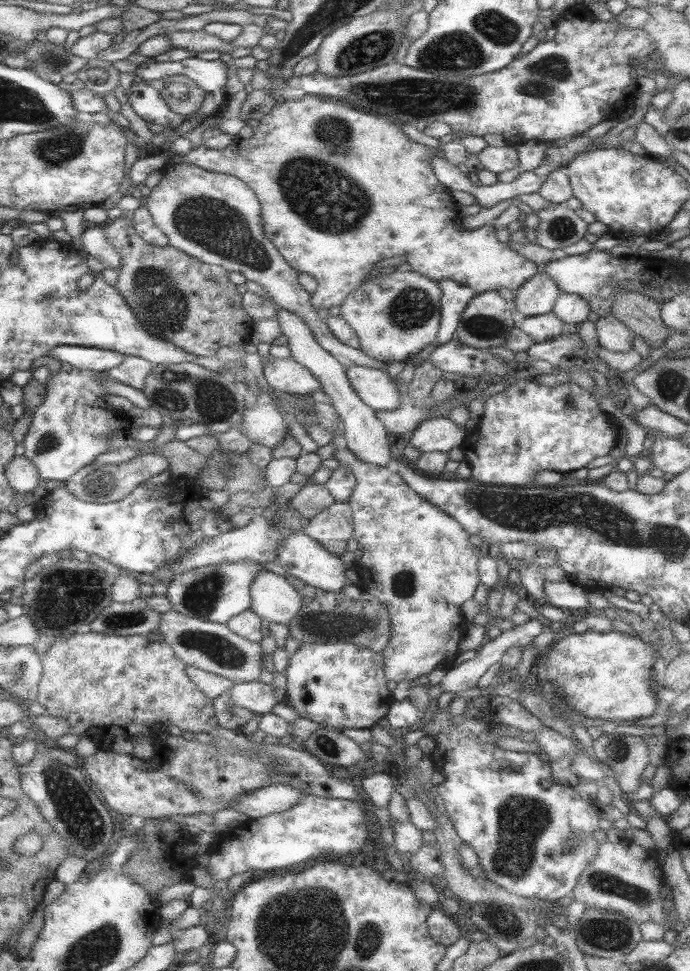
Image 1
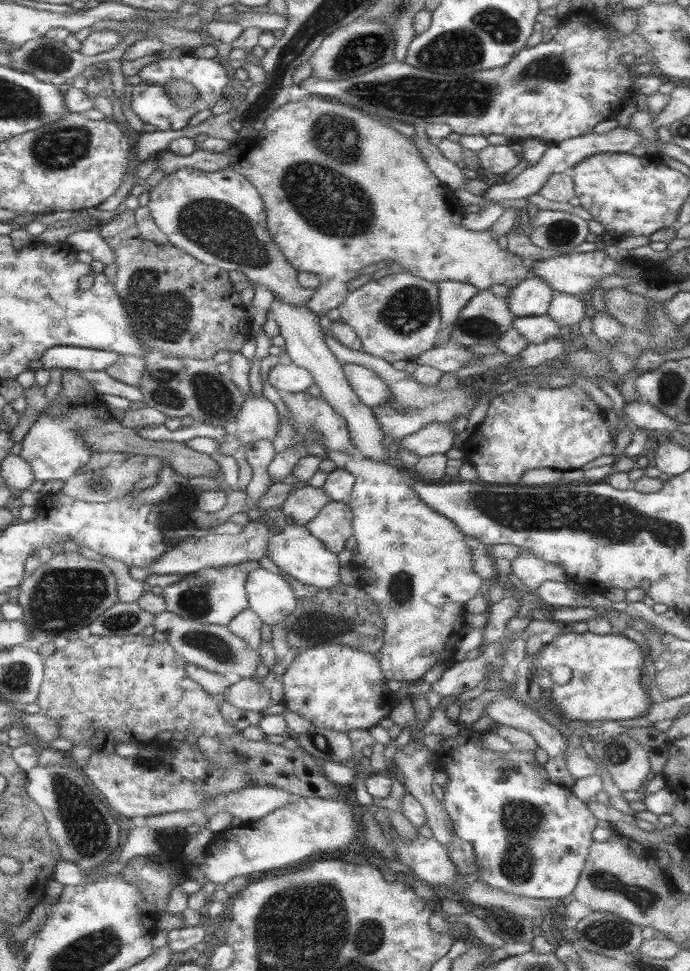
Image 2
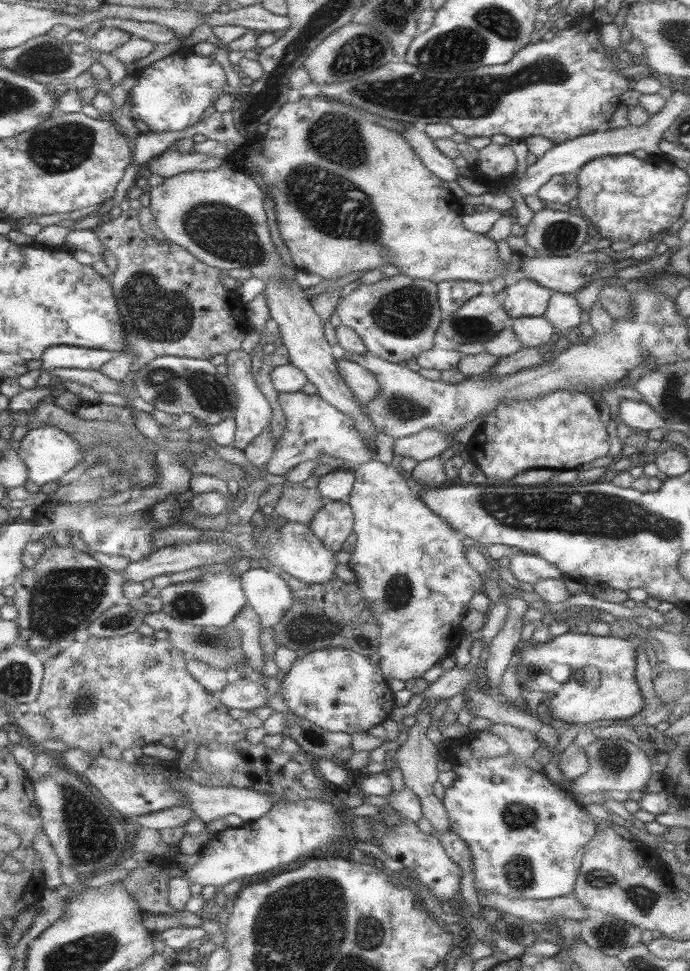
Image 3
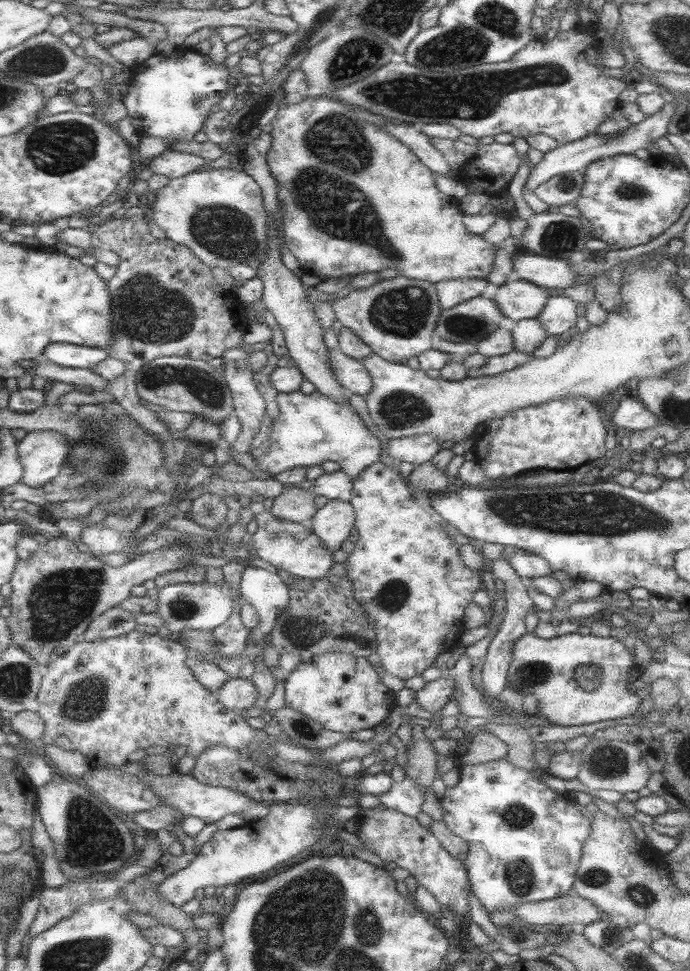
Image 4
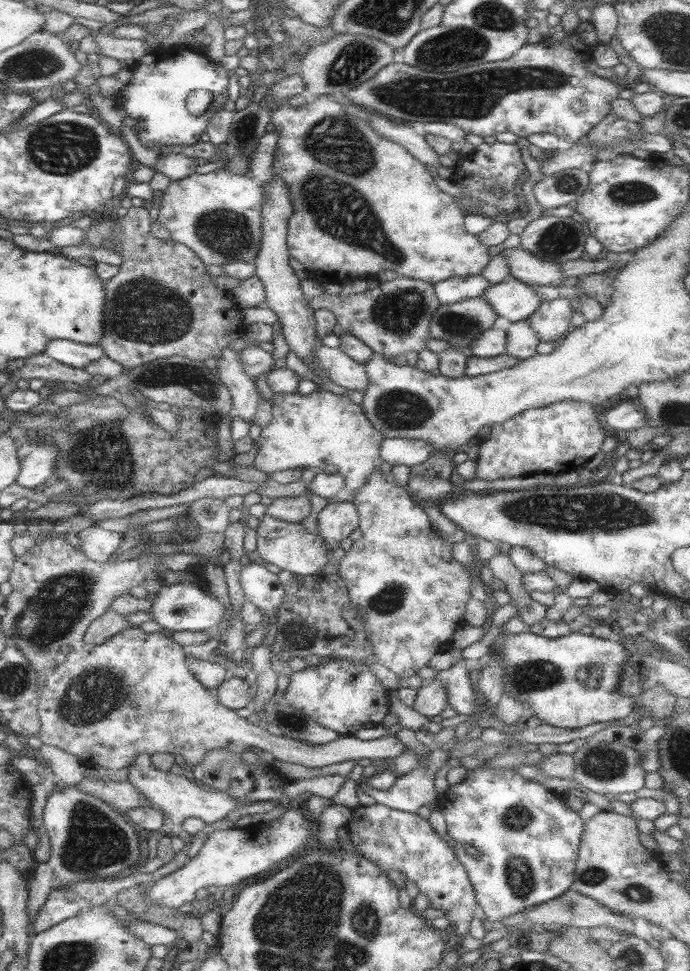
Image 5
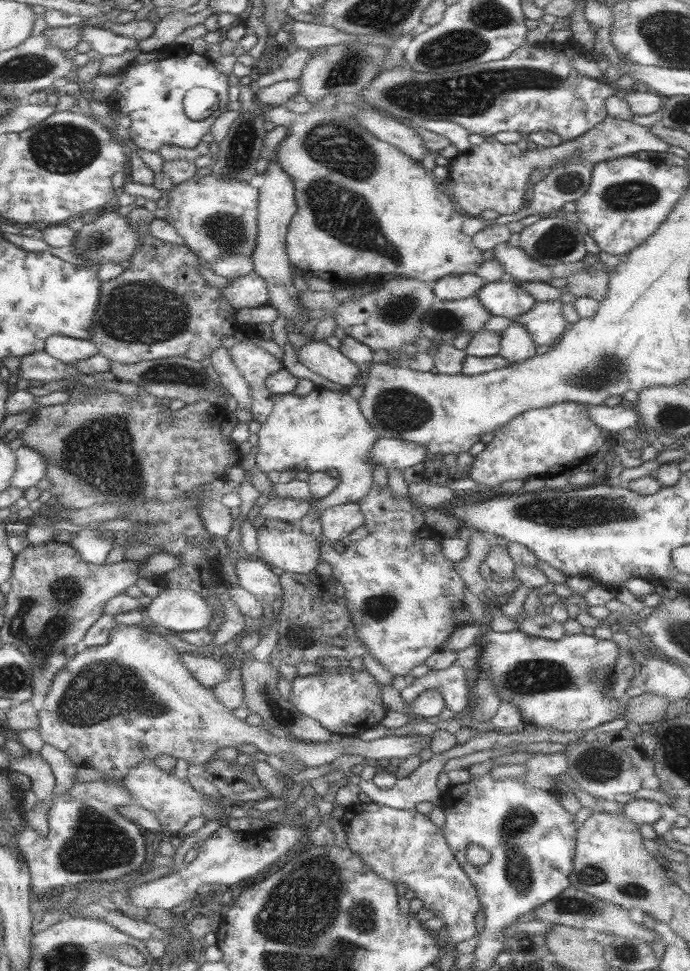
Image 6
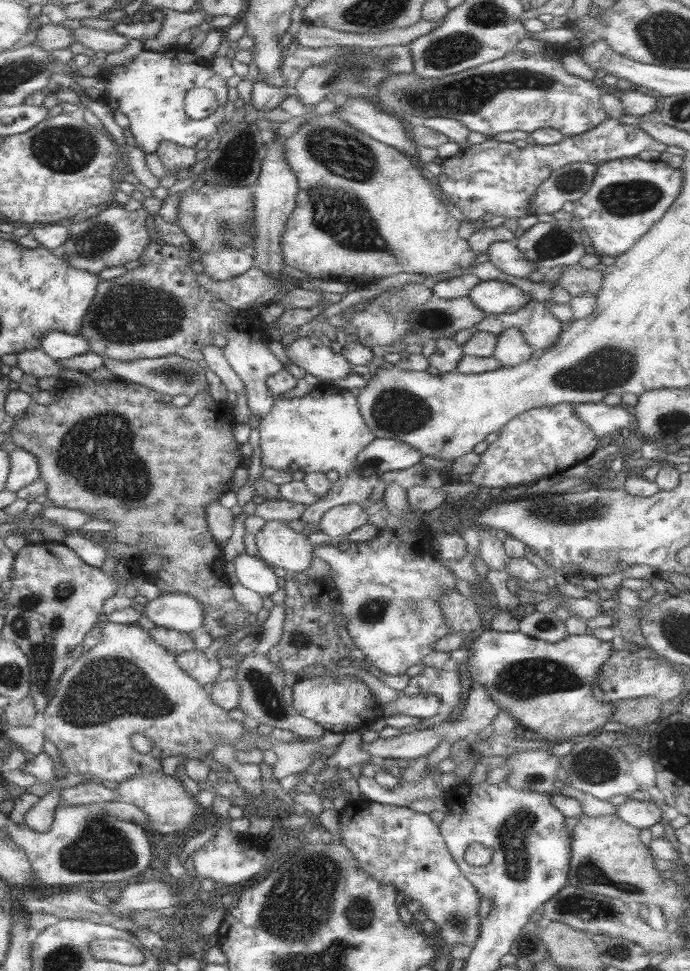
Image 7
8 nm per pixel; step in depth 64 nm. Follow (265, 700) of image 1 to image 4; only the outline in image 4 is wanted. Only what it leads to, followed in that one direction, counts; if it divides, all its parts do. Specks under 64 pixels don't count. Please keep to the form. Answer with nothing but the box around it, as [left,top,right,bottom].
[219,680,257,712]

